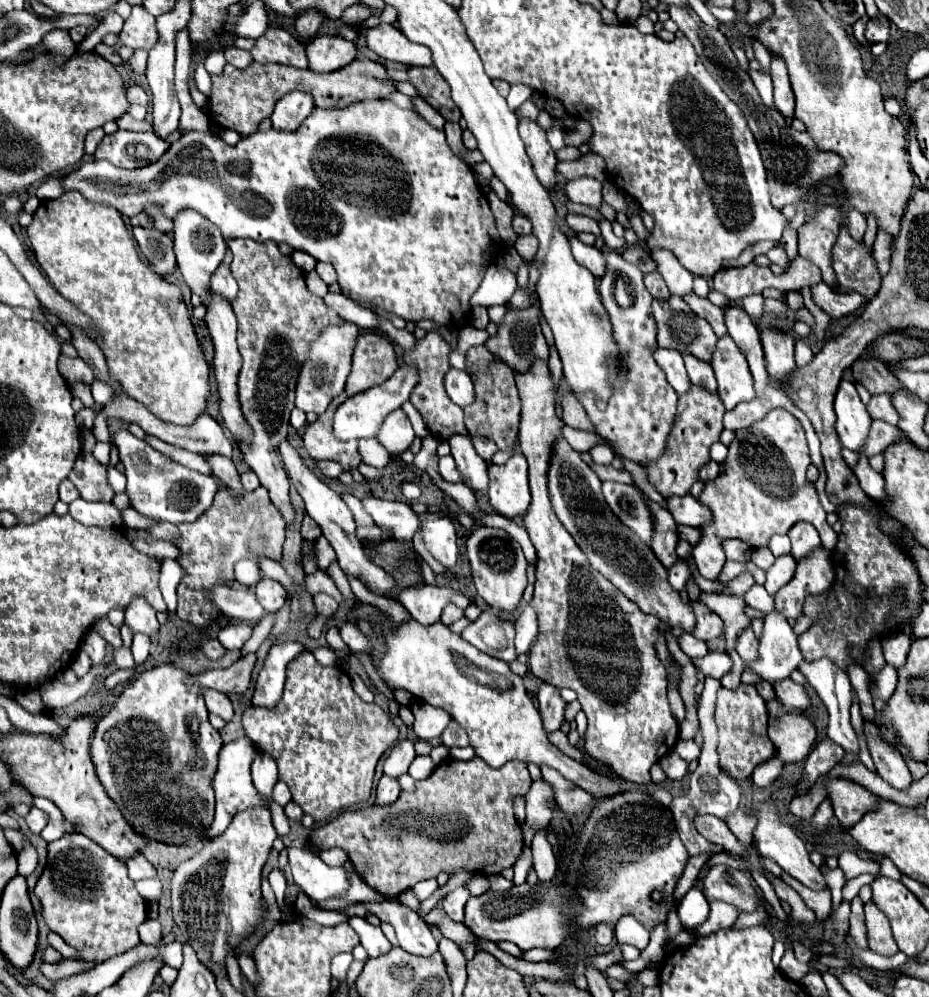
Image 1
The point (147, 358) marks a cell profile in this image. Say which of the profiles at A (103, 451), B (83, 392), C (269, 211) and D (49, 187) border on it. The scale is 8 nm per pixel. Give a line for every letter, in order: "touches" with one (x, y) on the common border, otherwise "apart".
A: apart
B: apart
C: touches (97, 202)
D: touches (54, 198)

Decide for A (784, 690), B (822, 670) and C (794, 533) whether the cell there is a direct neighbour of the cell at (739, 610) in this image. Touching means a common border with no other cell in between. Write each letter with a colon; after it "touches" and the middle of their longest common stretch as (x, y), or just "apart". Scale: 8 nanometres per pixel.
A: apart
B: apart
C: apart

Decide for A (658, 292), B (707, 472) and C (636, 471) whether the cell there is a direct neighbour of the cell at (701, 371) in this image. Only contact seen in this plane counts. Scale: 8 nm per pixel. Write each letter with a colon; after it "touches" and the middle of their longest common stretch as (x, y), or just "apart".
A: apart
B: apart
C: apart

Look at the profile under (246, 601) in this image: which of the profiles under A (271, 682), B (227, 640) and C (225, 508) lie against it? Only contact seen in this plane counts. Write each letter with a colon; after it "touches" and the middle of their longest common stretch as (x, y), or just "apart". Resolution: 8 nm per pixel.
A: apart
B: touches (240, 621)
C: touches (215, 602)

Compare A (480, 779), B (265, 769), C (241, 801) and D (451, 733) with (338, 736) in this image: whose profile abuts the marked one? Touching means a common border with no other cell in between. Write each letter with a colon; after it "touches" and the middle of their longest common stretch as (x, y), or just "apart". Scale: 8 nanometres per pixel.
A: touches (343, 811)
B: touches (273, 759)
C: touches (251, 741)
D: apart

